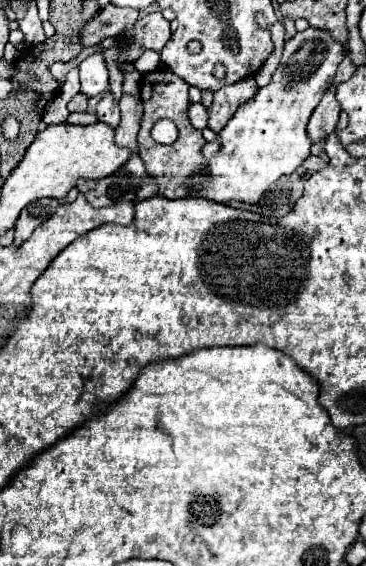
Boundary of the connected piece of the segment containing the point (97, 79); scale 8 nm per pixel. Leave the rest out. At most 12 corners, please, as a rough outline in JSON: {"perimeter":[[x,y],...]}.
{"perimeter":[[102,53],[80,63],[80,93],[102,95],[108,69]]}

